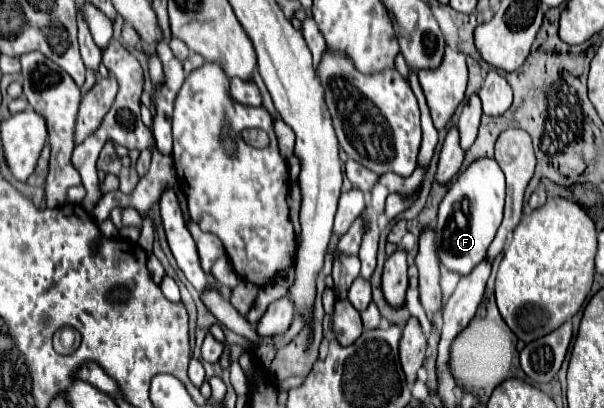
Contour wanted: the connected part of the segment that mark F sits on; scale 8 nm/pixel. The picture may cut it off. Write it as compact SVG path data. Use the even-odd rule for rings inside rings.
M495 159L473 161L451 185L445 199L439 205L439 221L435 227L435 237L439 245L439 261L461 275L471 273L485 255L487 245L491 245L505 205L505 177Z

